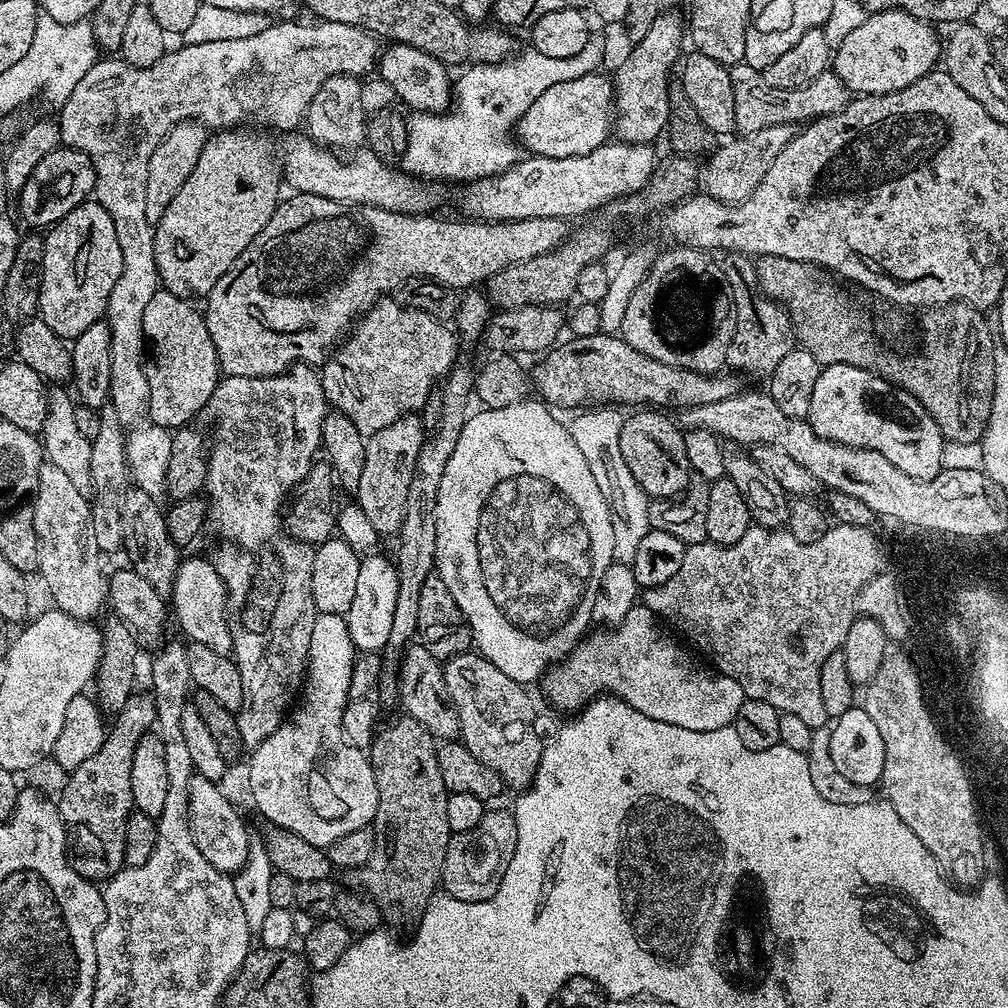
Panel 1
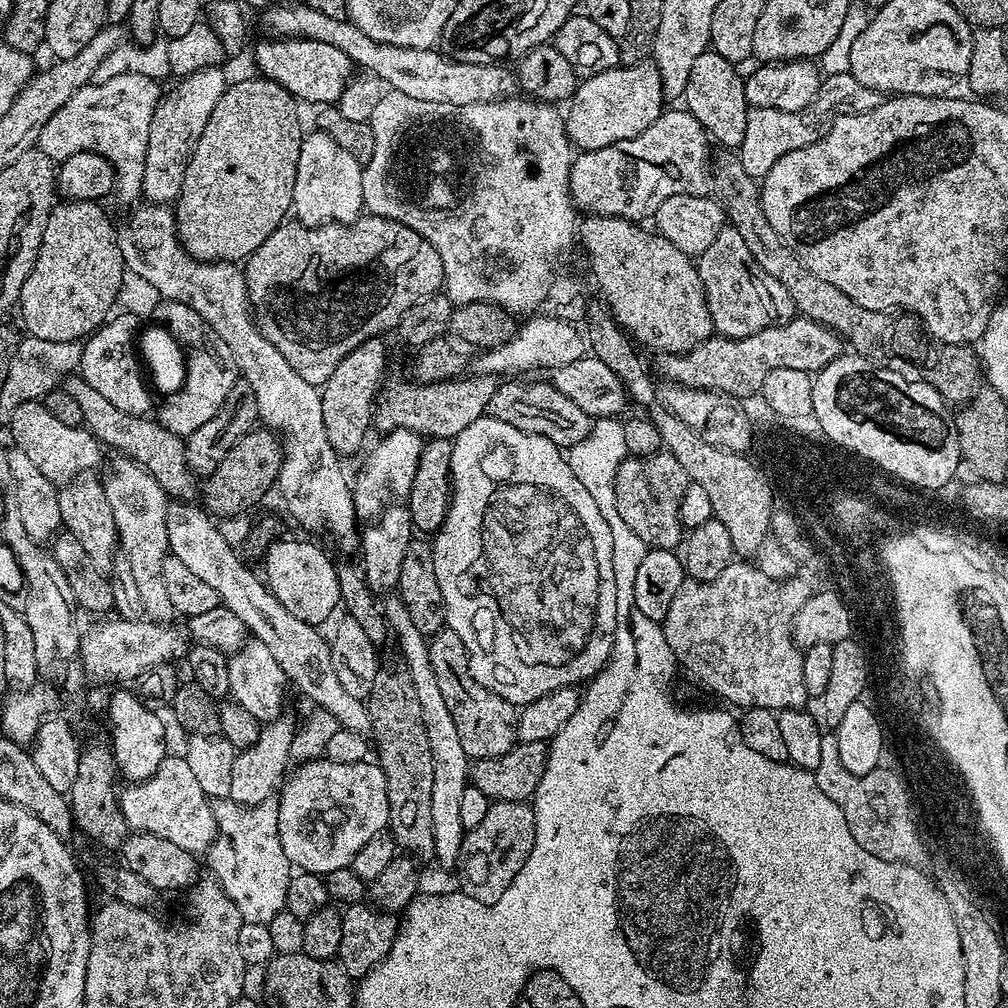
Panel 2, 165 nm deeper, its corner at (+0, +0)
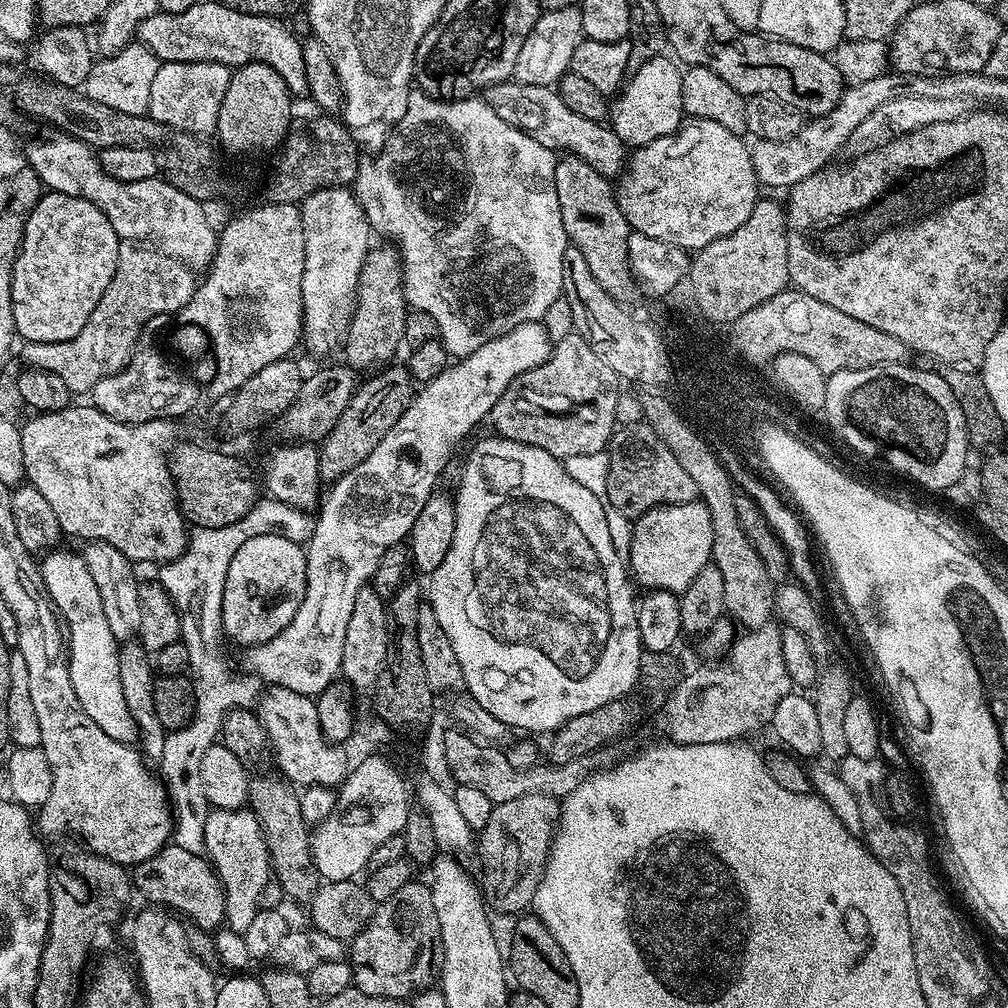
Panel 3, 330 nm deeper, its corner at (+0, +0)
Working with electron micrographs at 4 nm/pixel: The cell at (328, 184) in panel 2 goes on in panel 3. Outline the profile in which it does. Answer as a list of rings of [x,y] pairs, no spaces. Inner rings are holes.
[[[344,186],[319,188],[301,200],[298,207],[306,250],[302,270],[302,344],[316,356],[328,356],[341,347],[348,332],[356,306],[359,271],[370,249],[370,229],[360,201]]]

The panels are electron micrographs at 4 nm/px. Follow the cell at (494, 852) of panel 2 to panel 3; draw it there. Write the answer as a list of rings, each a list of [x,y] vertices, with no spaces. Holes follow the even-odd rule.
[[[522,794],[522,798],[493,804],[490,819],[478,834],[478,856],[480,852],[480,868],[484,871],[482,895],[485,905],[493,913],[505,912],[506,915],[515,917],[531,905],[552,851],[552,837],[556,835],[560,823],[560,805],[561,801],[557,797],[546,794]]]

